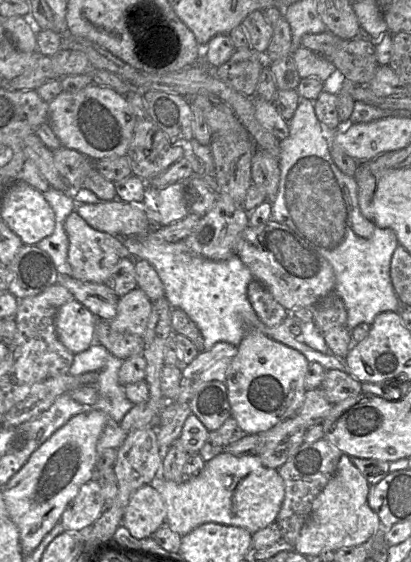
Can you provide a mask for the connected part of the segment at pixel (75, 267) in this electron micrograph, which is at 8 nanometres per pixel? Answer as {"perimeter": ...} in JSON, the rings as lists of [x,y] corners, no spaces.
{"perimeter":[[[75,210],[66,217],[64,229],[69,240],[67,260],[73,278],[104,284],[120,258],[130,256],[120,237],[92,228]]]}

